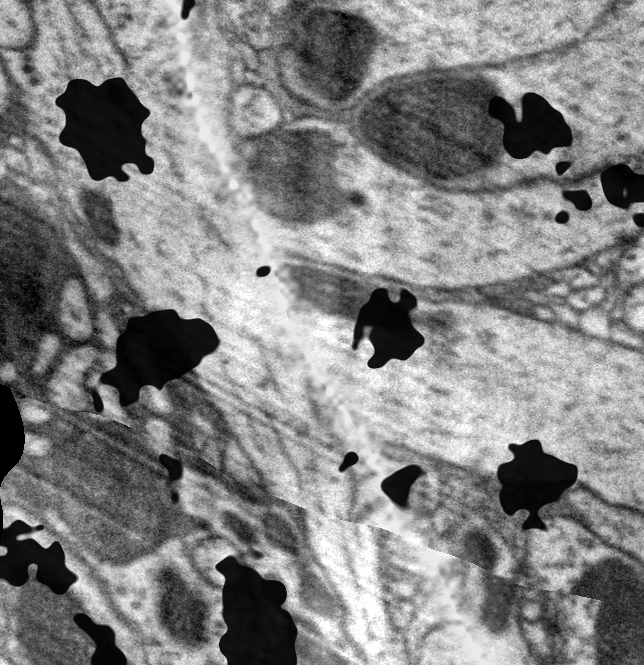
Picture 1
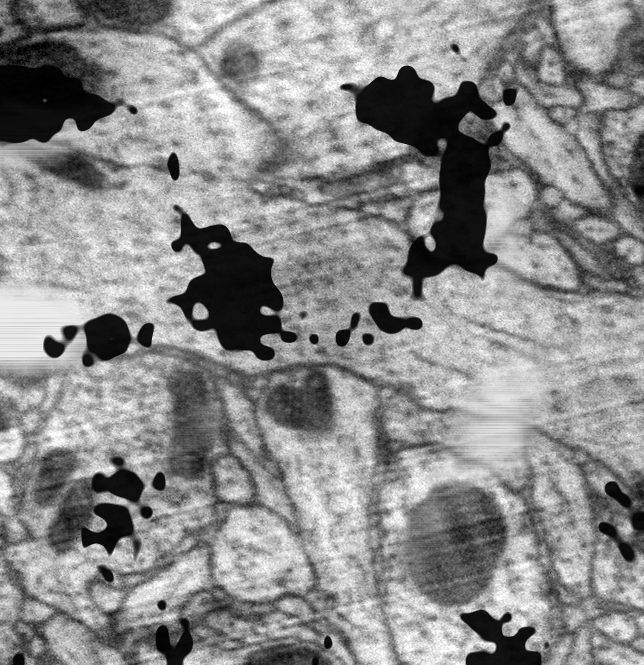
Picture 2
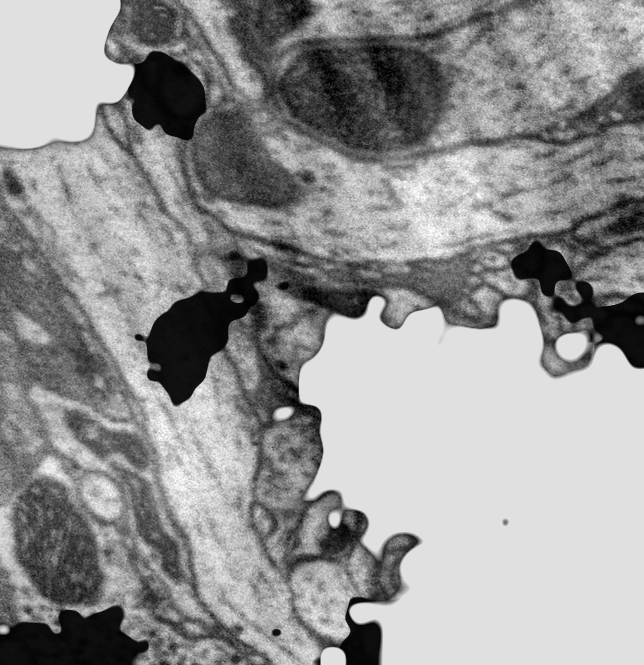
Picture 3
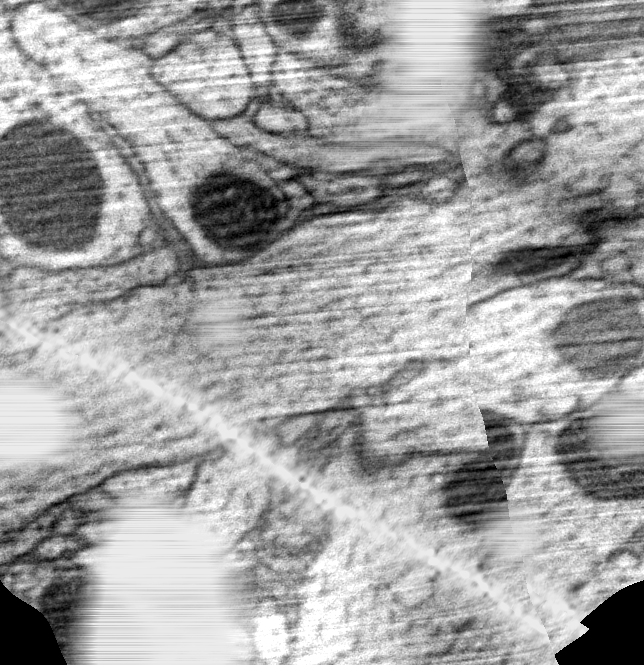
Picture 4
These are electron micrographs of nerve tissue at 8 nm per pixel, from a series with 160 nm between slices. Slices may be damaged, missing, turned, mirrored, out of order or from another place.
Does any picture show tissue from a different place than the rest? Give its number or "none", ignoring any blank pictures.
none

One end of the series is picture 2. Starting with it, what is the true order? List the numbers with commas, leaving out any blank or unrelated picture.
2, 4, 1, 3

